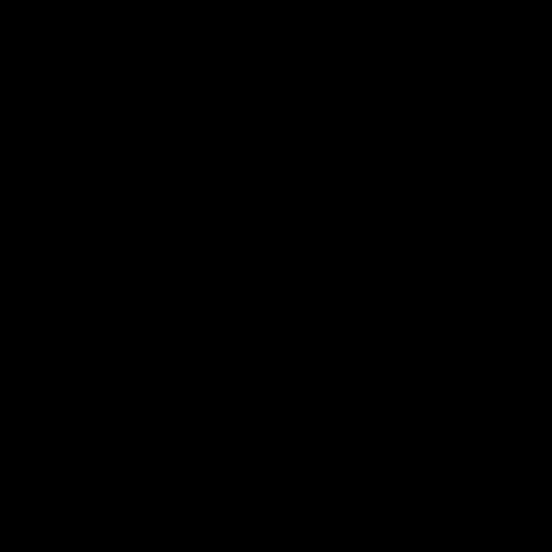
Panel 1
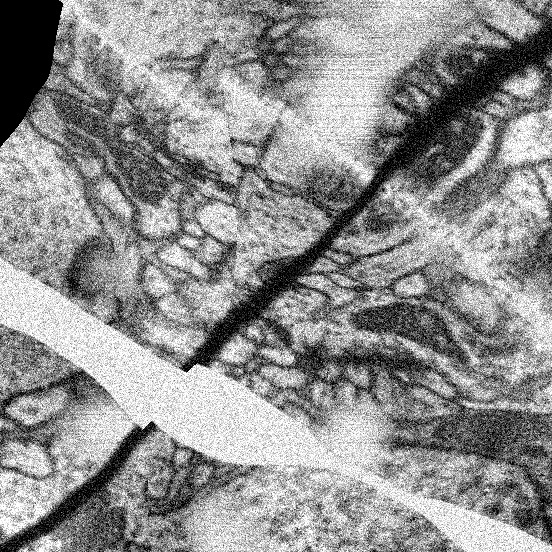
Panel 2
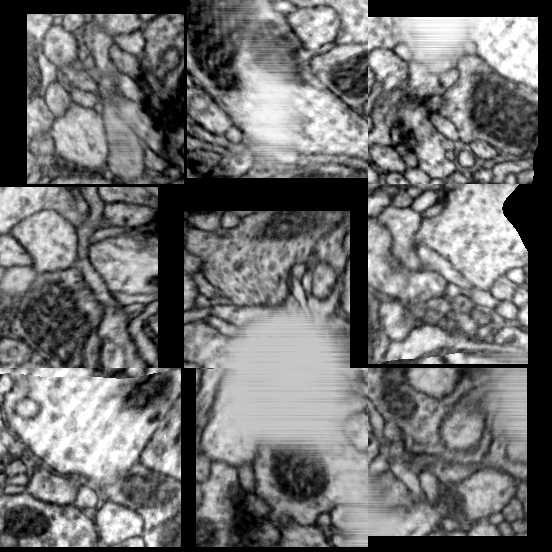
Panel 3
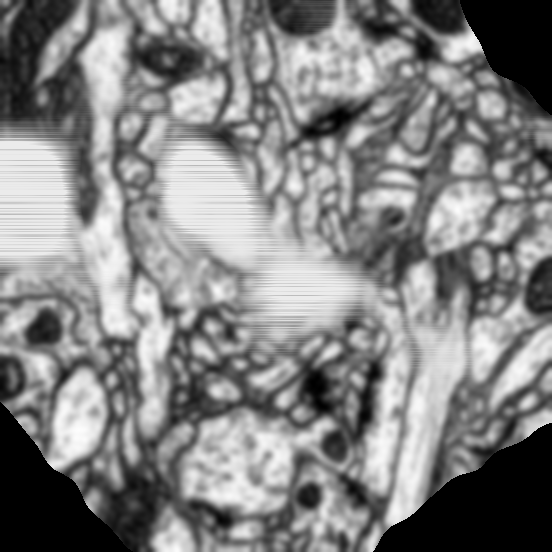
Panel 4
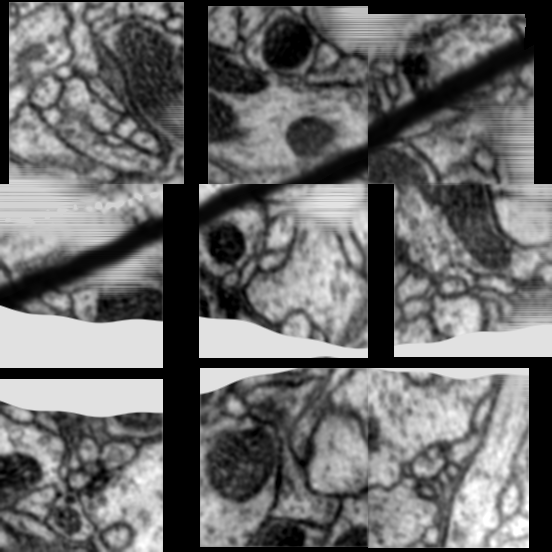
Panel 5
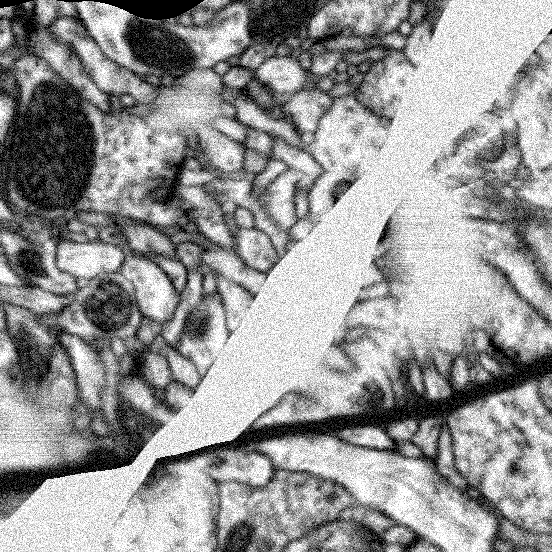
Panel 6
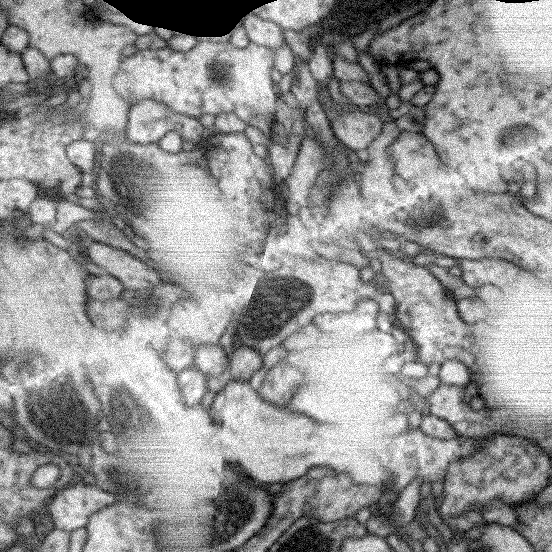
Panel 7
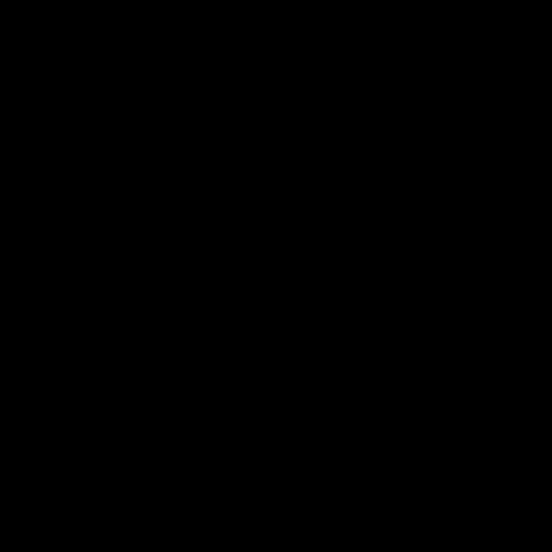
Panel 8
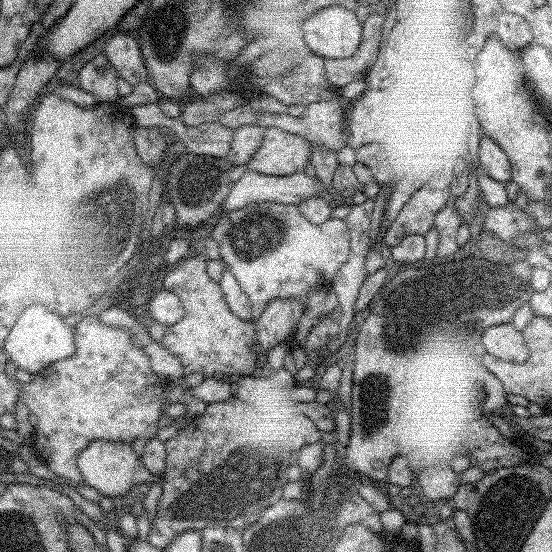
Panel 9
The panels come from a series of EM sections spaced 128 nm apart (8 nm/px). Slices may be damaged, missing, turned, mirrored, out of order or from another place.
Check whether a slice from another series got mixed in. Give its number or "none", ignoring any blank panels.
2

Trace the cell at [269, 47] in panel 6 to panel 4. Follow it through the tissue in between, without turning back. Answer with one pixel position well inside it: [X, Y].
[486, 78]

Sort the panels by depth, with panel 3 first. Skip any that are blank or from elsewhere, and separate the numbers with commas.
3, 5, 9, 7, 4, 6

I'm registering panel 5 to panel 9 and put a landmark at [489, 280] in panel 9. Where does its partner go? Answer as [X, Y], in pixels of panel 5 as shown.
[150, 68]

